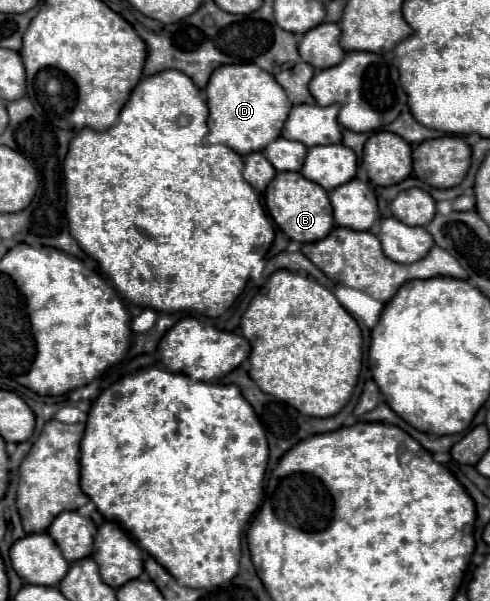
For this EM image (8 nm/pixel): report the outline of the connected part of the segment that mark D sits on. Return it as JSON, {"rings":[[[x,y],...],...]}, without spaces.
{"rings":[[[243,63],[221,65],[213,71],[207,85],[207,109],[207,141],[227,145],[239,155],[249,155],[253,151],[263,151],[281,135],[283,123],[291,111],[291,103],[283,87],[267,71],[263,71],[255,63]]]}

